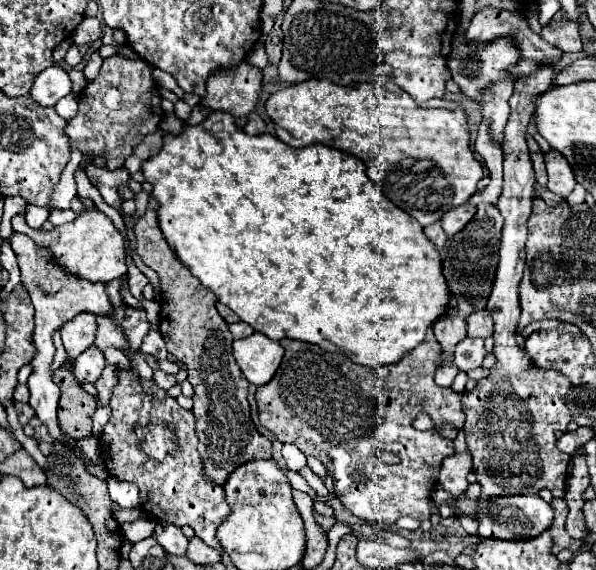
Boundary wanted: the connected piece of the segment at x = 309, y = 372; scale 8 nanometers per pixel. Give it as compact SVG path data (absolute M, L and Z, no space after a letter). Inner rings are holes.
M428 328L428 334L426 334L424 342L422 342L420 346L416 346L414 350L410 350L400 362L396 362L396 364L392 364L392 366L382 366L382 368L360 366L360 364L352 362L348 356L344 356L344 354L332 354L332 352L322 350L322 348L316 346L316 344L308 344L308 342L300 342L300 340L280 340L280 344L284 346L286 354L284 354L284 360L282 360L278 372L274 374L272 382L268 382L268 384L264 384L264 386L260 386L260 388L256 390L256 402L258 402L258 418L260 418L260 424L262 424L266 430L270 430L270 432L276 436L276 440L296 444L306 456L318 458L318 460L328 468L328 474L330 474L332 480L334 480L334 486L336 486L334 492L336 492L336 496L342 500L342 504L344 504L354 516L362 518L364 522L368 522L368 524L372 524L372 526L376 526L376 524L394 524L394 522L396 522L398 518L402 518L402 516L412 516L412 518L416 518L418 522L430 520L432 512L438 510L436 502L432 500L432 488L436 486L436 474L438 474L438 470L440 470L442 460L444 460L446 456L450 456L450 454L456 452L456 450L454 450L454 442L448 440L448 438L444 438L444 436L438 432L438 428L440 428L442 424L452 424L454 428L462 428L462 426L464 426L462 394L460 394L460 392L454 392L452 388L442 388L442 386L438 386L438 384L434 382L434 372L438 370L442 352L440 352L440 342L436 342L436 336L434 336L432 328ZM418 414L428 414L428 416L432 418L432 422L434 422L434 428L432 428L432 430L426 430L426 432L418 432L418 430L412 426L412 422L418 418ZM378 450L390 450L392 454L396 454L396 456L400 458L400 462L398 462L398 464L384 464L384 462L380 462L378 456L376 456Z

